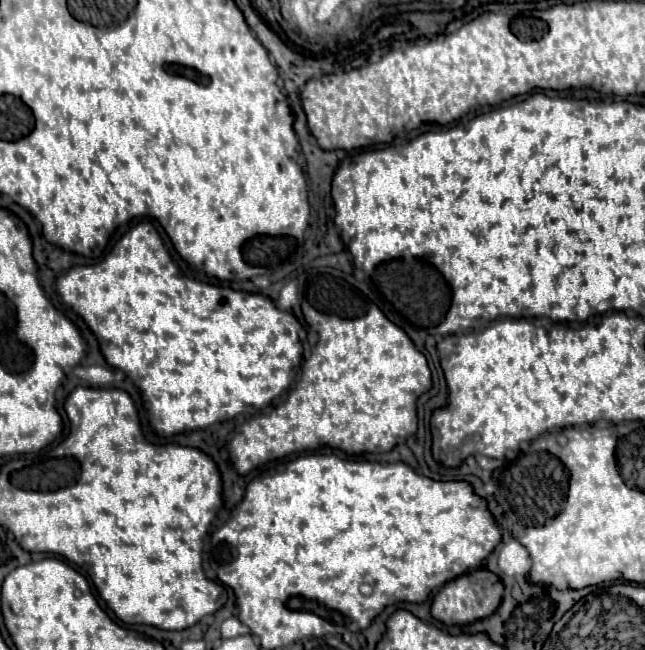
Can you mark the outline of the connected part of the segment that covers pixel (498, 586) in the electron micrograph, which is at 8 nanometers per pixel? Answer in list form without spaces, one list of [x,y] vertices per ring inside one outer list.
[[[479,568],[479,570],[475,570],[475,574],[459,576],[459,578],[451,580],[449,584],[445,584],[433,600],[431,614],[435,620],[439,620],[447,626],[465,626],[475,620],[491,616],[501,602],[501,594],[503,594],[503,582],[493,572]]]

